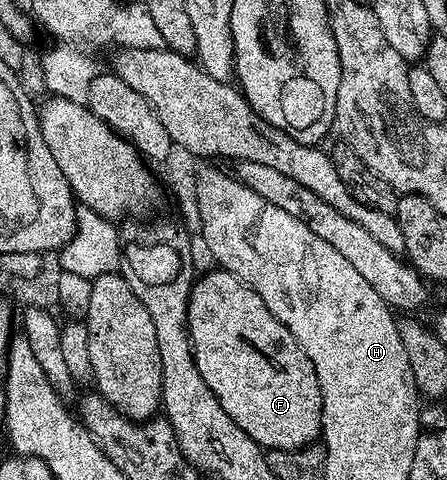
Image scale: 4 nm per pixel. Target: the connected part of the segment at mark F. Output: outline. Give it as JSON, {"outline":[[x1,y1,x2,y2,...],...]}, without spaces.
{"outline":[[221,269,213,270,208,272,203,279,202,276,195,278,194,287,190,290,190,300,186,306,186,329,190,332,194,364,200,377,216,397,220,409,224,409,224,413,228,413,228,417,232,417,232,421,236,421,236,425,240,425,240,429,244,429,244,433,248,433,248,437,252,437,252,441,256,441,263,449,291,451,310,446,322,433,322,390,318,388,316,369,312,365,312,361,308,361,308,353,304,353,304,349,300,349,296,337,292,337,292,333,288,333,286,326,270,312,268,305,264,305,264,301,260,301,260,293,253,291,248,284,241,283,232,273]]}

